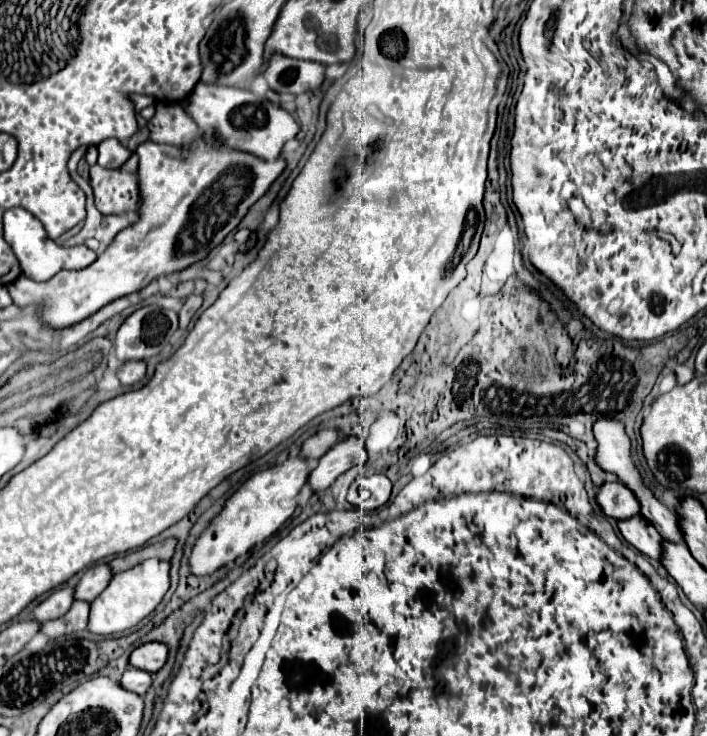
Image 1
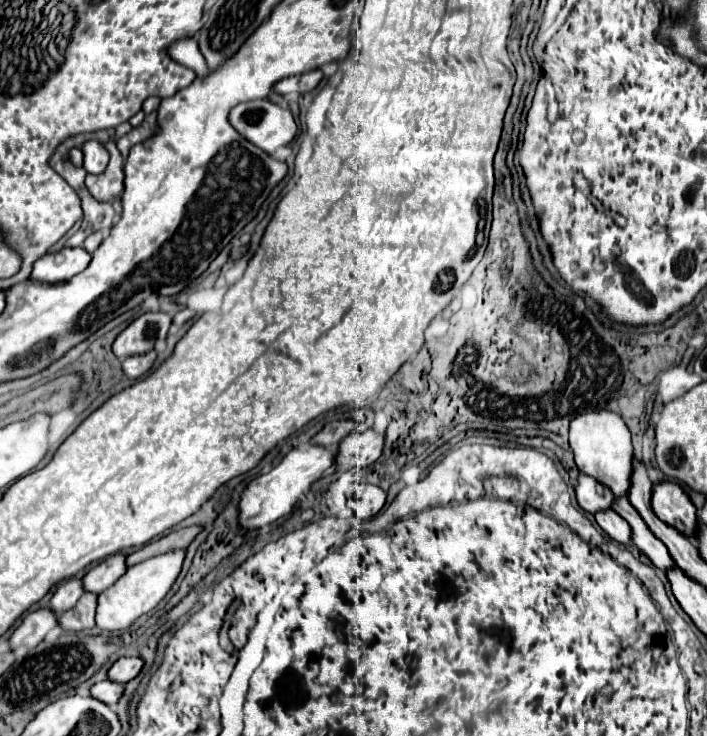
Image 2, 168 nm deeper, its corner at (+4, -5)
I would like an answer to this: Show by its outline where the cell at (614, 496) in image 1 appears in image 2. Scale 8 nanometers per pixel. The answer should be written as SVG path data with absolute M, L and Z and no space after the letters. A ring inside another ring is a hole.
M579 476L579 486L575 488L575 492L579 506L589 514L611 510L615 502L615 494L607 486L589 476Z

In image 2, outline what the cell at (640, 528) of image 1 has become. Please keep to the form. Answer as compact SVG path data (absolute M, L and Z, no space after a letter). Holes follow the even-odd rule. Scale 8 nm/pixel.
M605 510L601 514L595 514L597 524L619 544L631 544L631 530L629 524L613 510Z

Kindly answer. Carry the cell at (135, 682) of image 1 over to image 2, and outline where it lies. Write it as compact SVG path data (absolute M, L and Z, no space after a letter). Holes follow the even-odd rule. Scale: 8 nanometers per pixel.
M103 680L103 682L97 682L93 688L91 688L91 696L109 704L109 706L115 706L119 702L119 698L123 696L123 684L117 684L117 682L109 682L109 680Z

